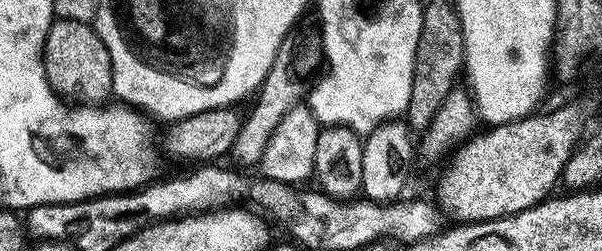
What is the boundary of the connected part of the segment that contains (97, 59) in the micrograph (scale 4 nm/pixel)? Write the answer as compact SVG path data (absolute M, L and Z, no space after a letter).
M55 19L44 42L42 61L44 74L59 96L94 106L105 105L111 99L112 58L108 54L108 46L100 42L100 34L96 34L93 23Z

